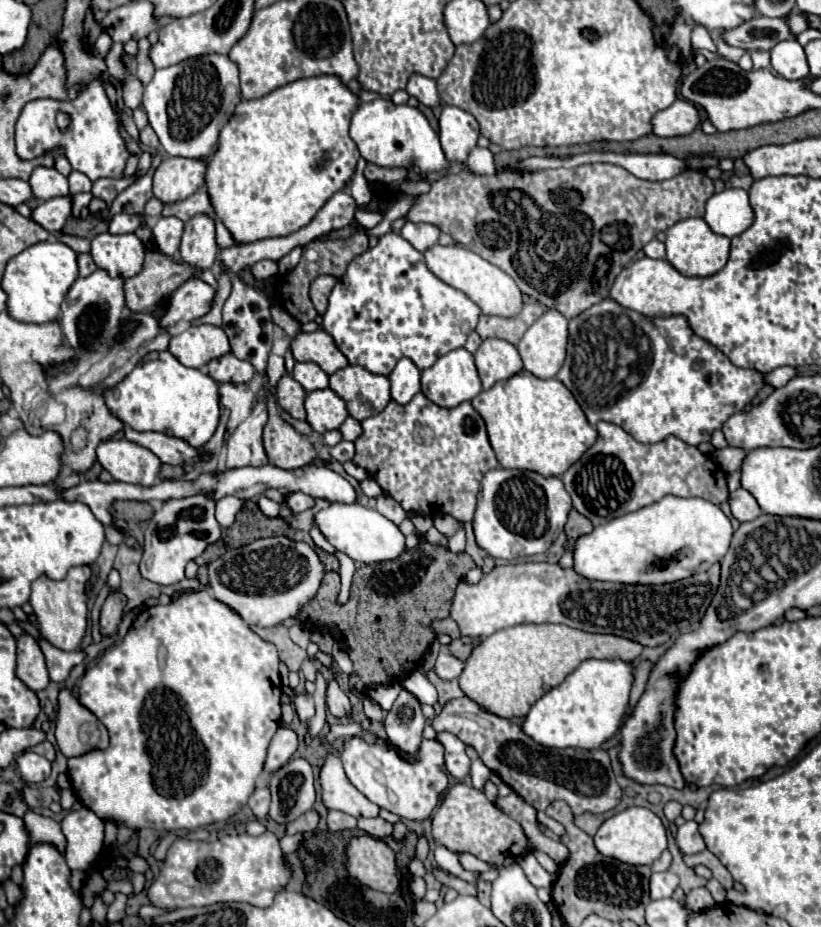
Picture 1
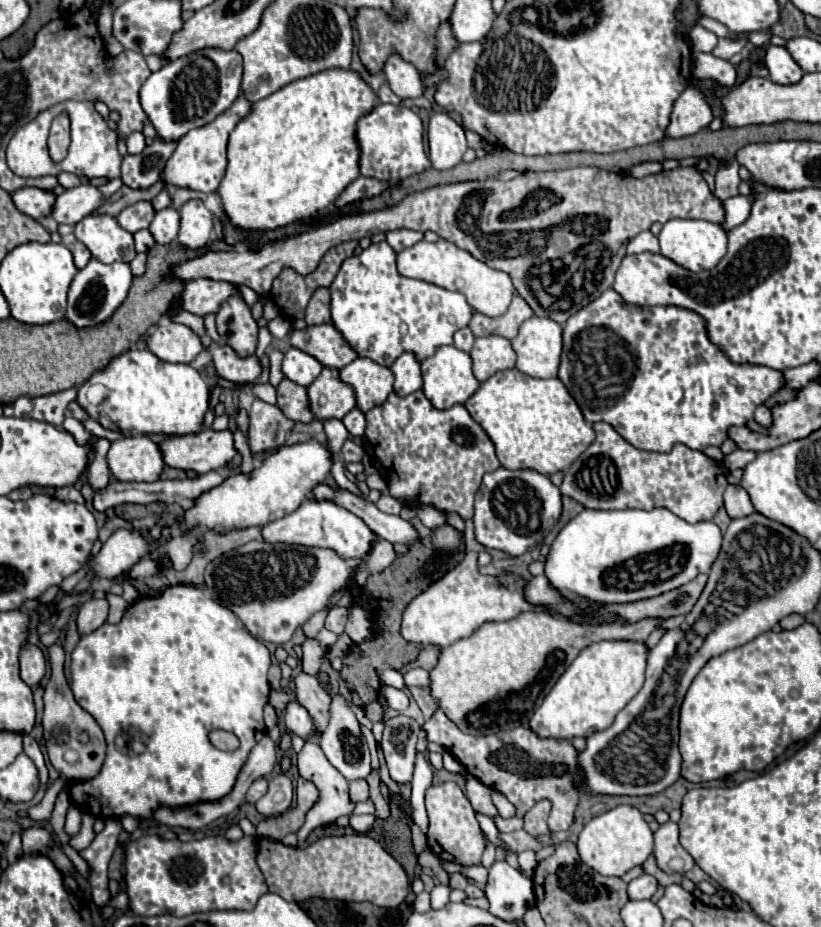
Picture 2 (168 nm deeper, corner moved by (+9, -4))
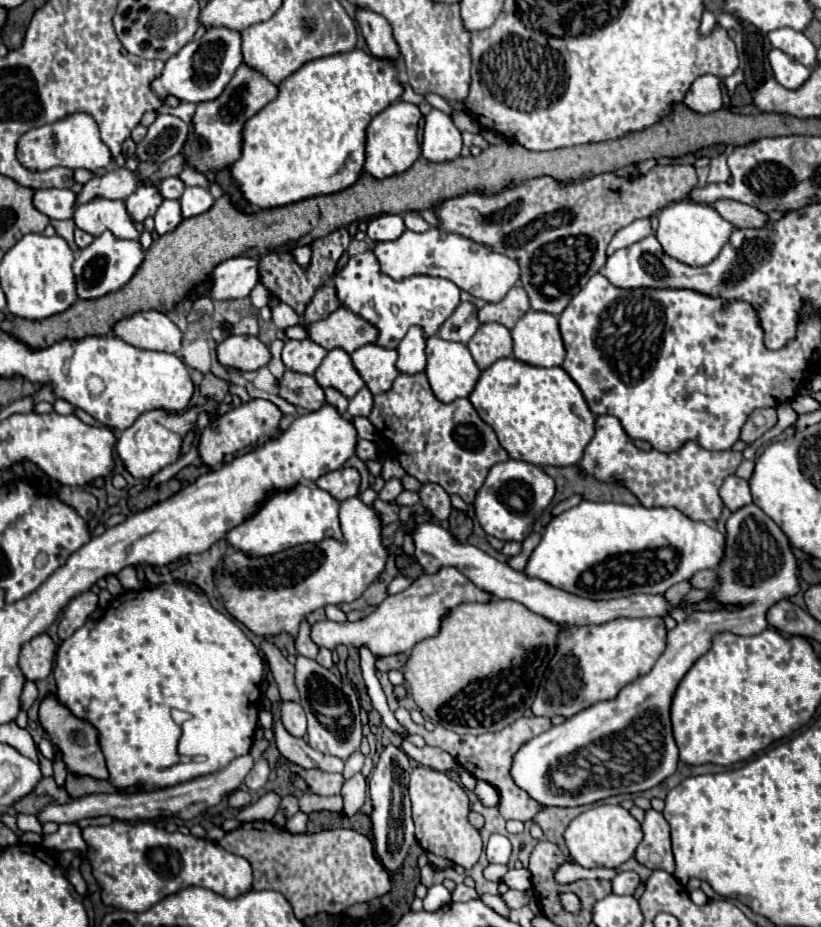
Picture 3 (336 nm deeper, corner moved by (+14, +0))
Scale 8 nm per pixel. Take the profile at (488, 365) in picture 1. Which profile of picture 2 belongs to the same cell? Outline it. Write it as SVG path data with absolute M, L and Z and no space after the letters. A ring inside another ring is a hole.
M503 336L477 338L469 356L473 360L473 374L479 382L485 382L493 374L515 366L515 352L511 342Z

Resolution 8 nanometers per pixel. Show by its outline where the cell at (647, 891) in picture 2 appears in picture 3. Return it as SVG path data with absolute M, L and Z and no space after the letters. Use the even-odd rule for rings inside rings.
M620 872L616 874L616 878L612 878L612 892L614 894L634 894L638 884L640 884L640 878L636 872Z

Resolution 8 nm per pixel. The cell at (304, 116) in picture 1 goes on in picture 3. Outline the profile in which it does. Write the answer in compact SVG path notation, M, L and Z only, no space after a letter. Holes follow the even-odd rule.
M360 48L306 62L278 88L280 94L246 122L242 158L230 168L234 180L242 186L244 198L258 208L286 206L310 196L334 194L354 184L364 168L366 128L370 120L394 104L404 92L398 80L398 64L366 54Z

